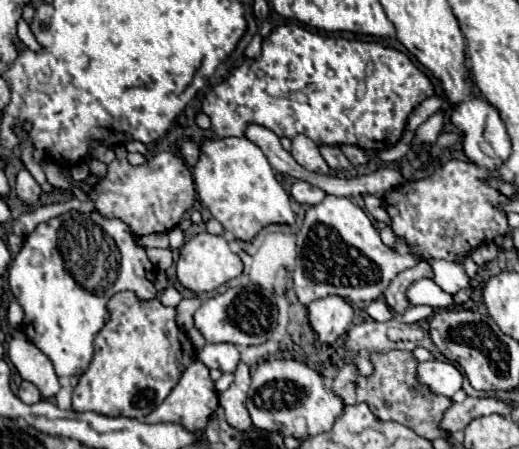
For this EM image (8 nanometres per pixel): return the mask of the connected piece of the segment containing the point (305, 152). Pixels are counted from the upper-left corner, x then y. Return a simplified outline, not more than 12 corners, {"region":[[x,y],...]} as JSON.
{"region":[[306,135],[292,139],[290,153],[308,171],[330,173],[318,145]]}

